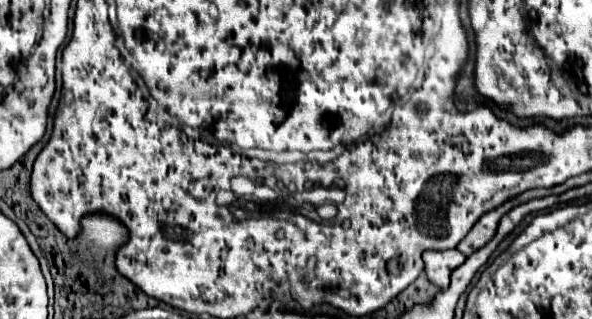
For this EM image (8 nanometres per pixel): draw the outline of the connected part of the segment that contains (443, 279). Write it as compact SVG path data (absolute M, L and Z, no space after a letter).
M457 249L449 251L425 251L425 275L433 285L445 289L449 285L449 275L455 267L459 267L465 261L465 255L461 255Z

